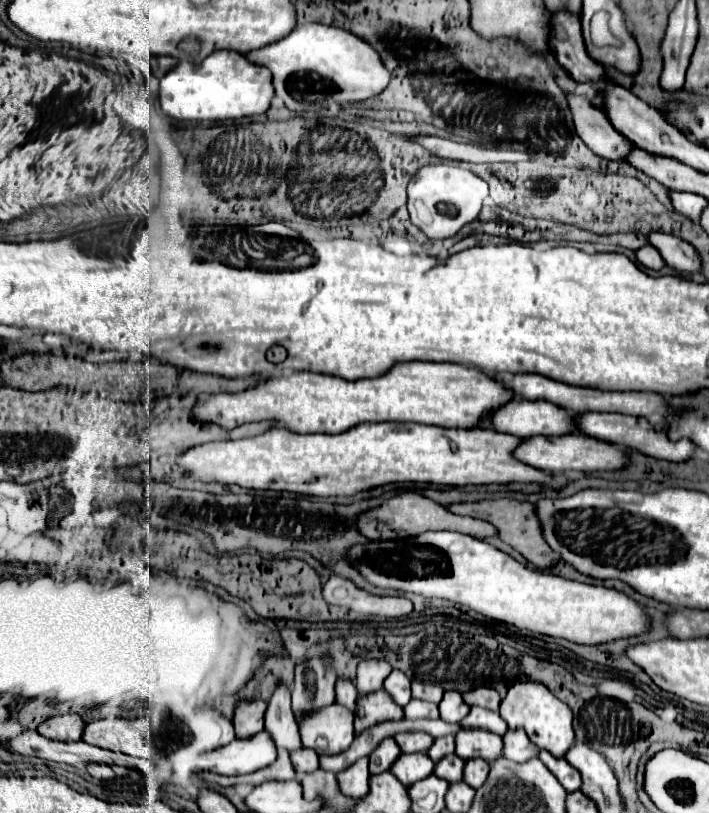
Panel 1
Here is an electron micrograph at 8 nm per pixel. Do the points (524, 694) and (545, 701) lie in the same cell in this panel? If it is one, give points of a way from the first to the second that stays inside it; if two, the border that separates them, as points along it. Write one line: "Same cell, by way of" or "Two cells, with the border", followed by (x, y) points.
Same cell, by way of (534, 701)

